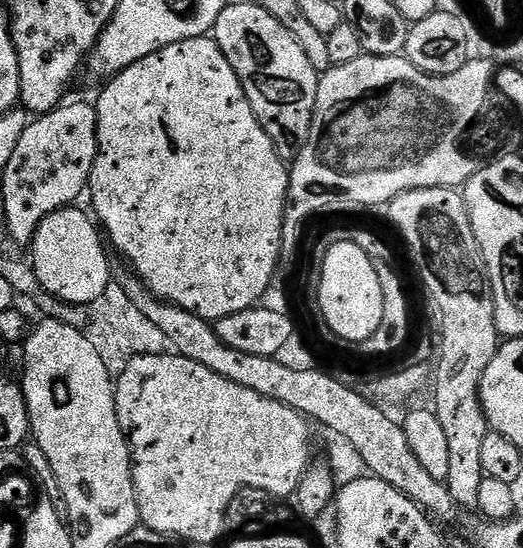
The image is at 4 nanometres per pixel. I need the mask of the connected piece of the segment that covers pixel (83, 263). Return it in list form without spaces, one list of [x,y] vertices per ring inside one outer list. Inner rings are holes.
[[[77,208],[55,210],[41,221],[29,244],[29,264],[37,279],[41,279],[45,291],[71,305],[88,307],[106,291],[107,285],[113,281],[113,273],[111,275],[111,265],[103,250],[105,241],[96,222]]]

